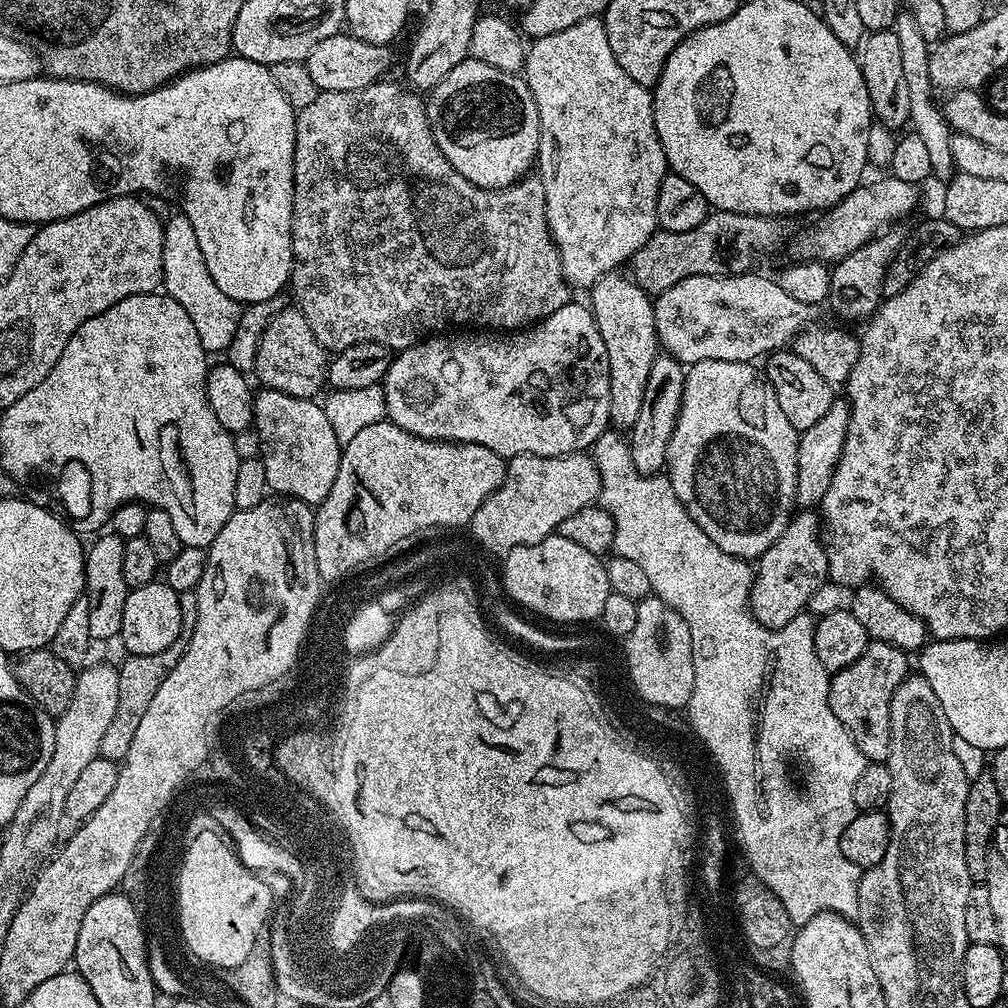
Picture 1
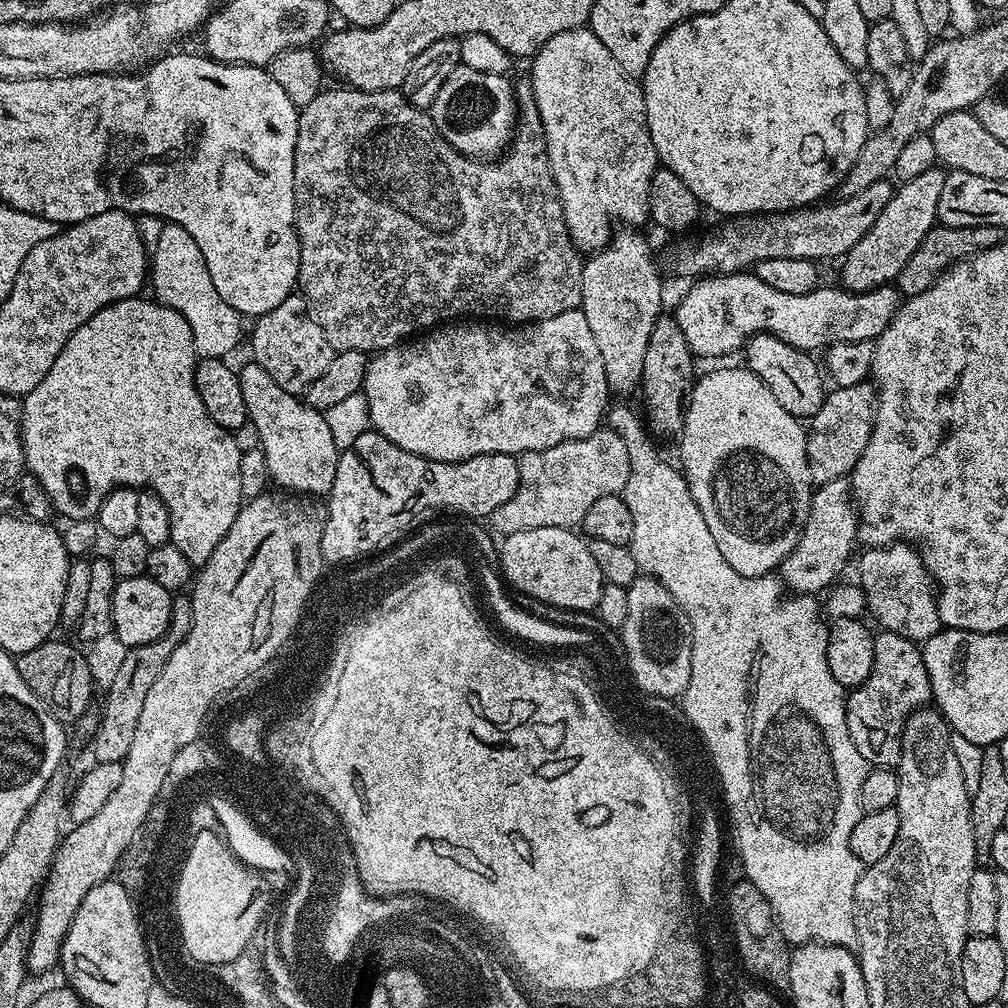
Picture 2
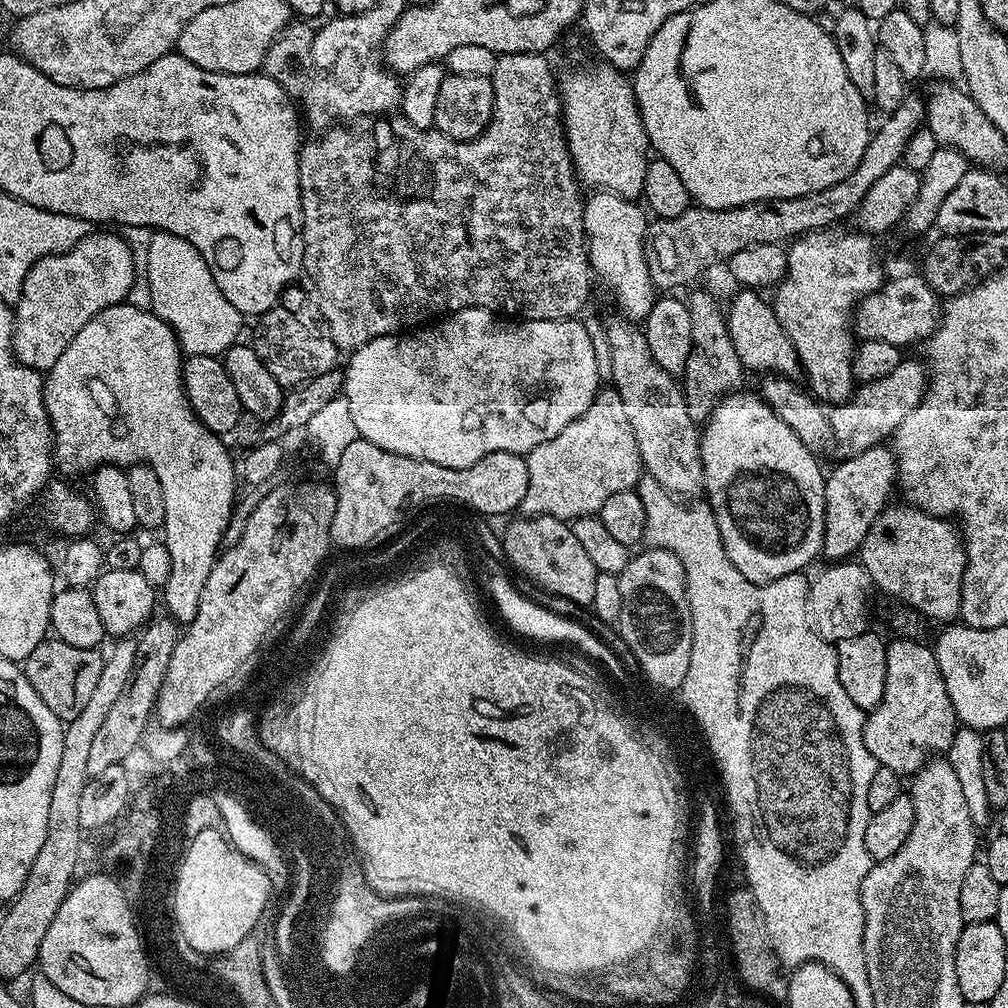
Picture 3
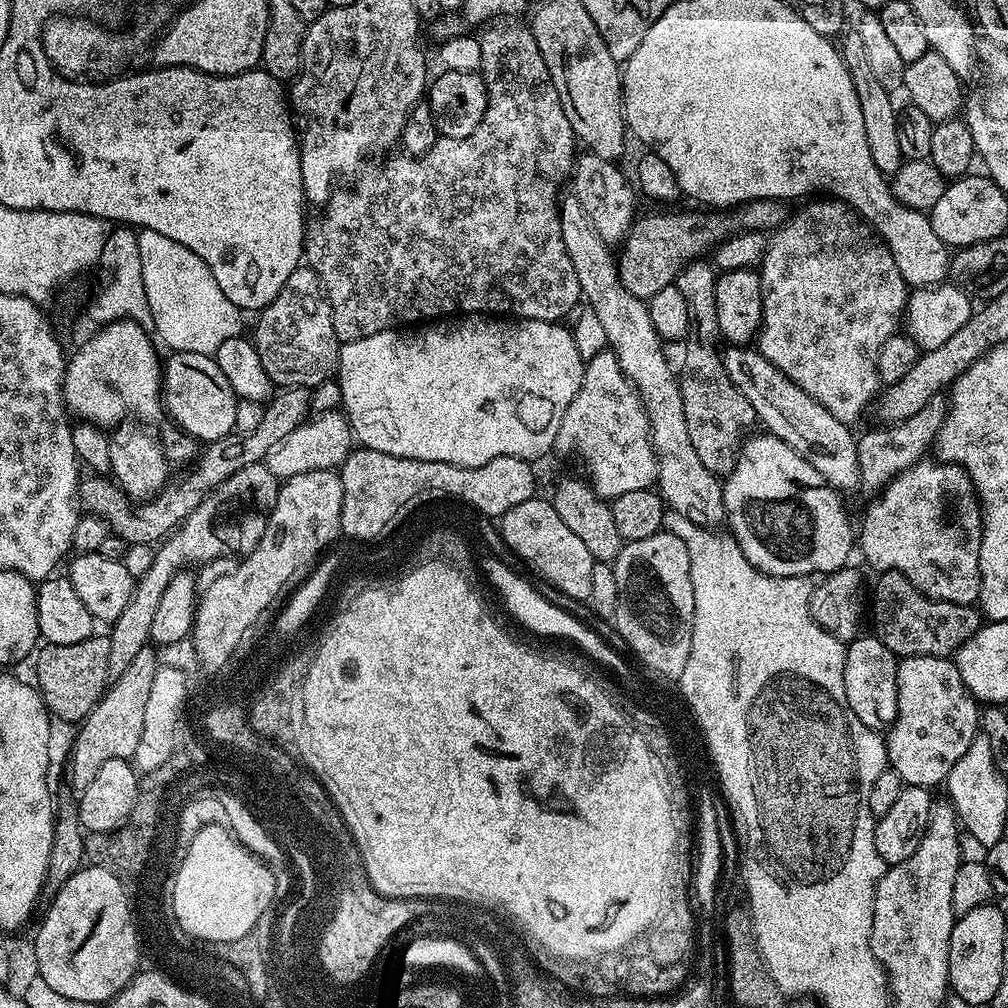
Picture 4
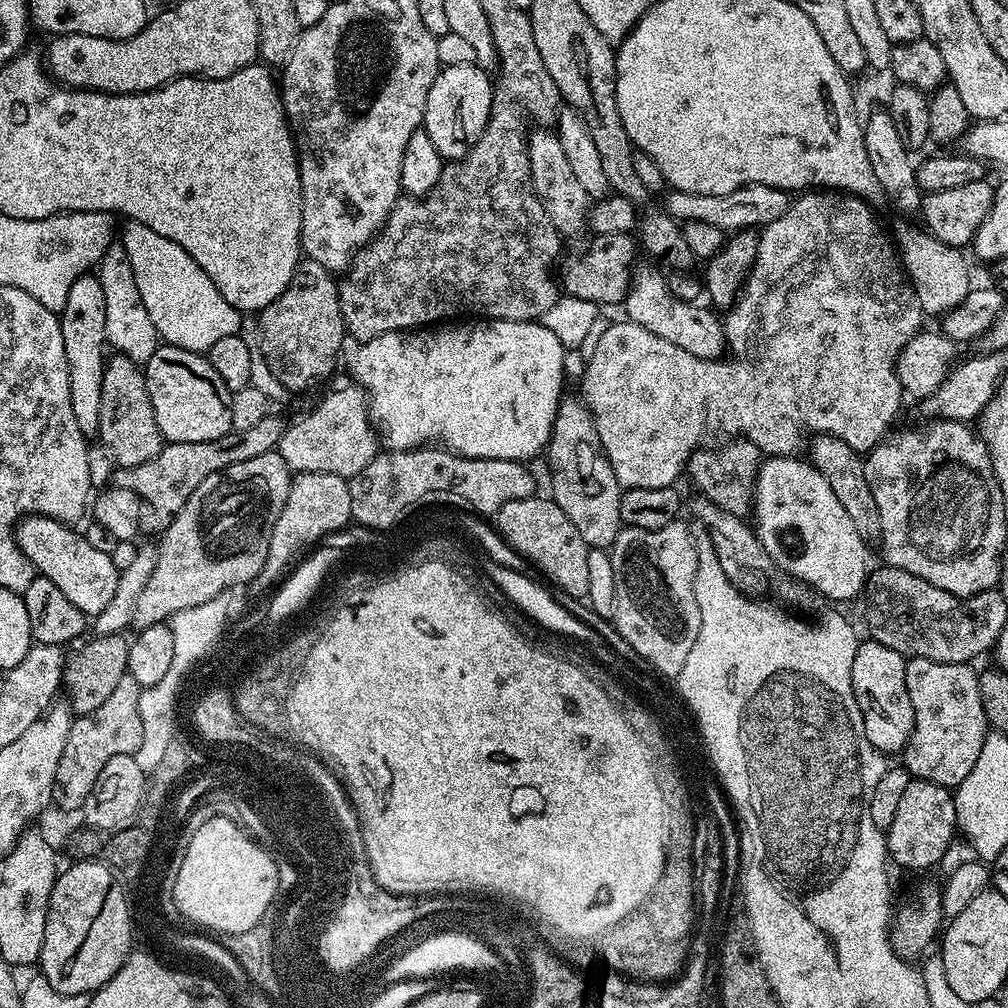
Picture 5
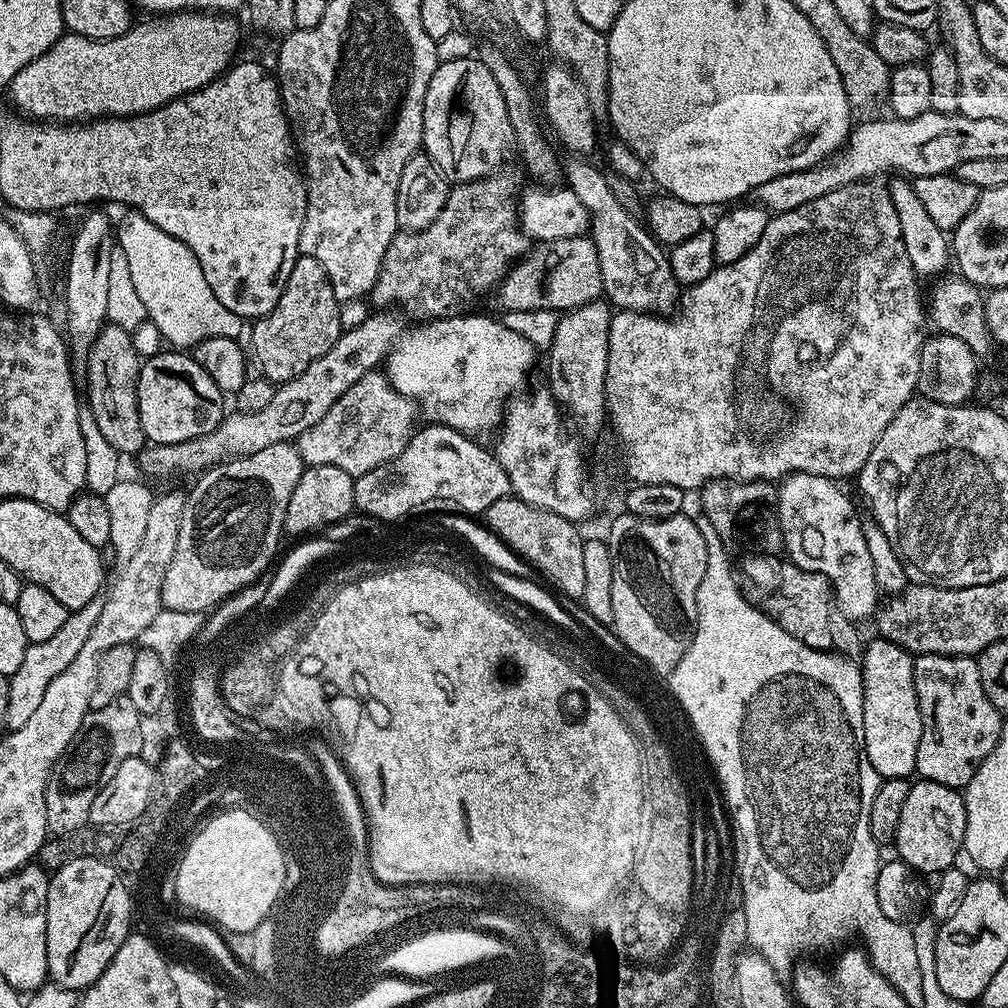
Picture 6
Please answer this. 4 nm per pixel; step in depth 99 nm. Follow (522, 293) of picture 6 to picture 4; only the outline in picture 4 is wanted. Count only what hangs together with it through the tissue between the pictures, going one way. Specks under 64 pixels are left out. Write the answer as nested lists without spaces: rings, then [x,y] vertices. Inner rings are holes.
[[[750,200],[731,214],[721,214],[716,210],[676,213],[666,210],[658,216],[641,215],[624,237],[619,249],[621,252],[618,252],[622,286],[626,286],[626,290],[638,299],[648,302],[660,290],[675,284],[676,275],[686,264],[707,257],[716,245],[729,236],[735,236],[737,232],[775,232],[790,215],[789,209],[784,208],[787,207],[779,200]]]

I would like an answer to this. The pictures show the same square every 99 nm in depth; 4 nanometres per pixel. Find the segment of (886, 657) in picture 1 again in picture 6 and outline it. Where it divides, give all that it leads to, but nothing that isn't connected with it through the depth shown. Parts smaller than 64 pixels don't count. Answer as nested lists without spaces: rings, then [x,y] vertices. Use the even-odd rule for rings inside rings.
[[[926,654],[913,659],[914,686],[922,714],[922,742],[918,742],[915,775],[963,790],[978,766],[998,742],[1002,718],[982,690],[978,666],[971,656]]]

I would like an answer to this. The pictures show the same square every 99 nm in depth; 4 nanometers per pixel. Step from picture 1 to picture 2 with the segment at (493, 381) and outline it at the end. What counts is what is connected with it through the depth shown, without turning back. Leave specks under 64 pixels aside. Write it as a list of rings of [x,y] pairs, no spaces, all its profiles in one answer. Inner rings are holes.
[[[579,308],[570,310],[566,314],[554,314],[554,318],[533,320],[530,324],[519,326],[505,326],[500,322],[445,322],[425,331],[411,342],[396,344],[392,348],[385,348],[384,351],[375,353],[368,361],[362,391],[368,403],[368,418],[375,431],[381,432],[387,440],[394,442],[394,446],[402,446],[402,450],[410,450],[419,456],[451,464],[491,452],[501,452],[507,456],[541,452],[567,440],[586,438],[601,427],[610,404],[610,399],[608,400],[610,389],[606,382],[606,370],[602,366],[602,354],[598,354],[594,334],[590,331],[590,325],[586,323],[586,314]]]

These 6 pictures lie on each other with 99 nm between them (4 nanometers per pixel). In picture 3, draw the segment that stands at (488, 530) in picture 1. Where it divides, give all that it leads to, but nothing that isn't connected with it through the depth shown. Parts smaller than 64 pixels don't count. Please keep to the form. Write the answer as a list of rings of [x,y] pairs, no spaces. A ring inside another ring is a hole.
[[[611,386],[601,387],[586,414],[582,414],[579,420],[570,422],[570,426],[566,426],[562,434],[554,434],[554,438],[534,446],[534,450],[526,454],[526,459],[530,470],[530,486],[526,486],[526,498],[522,498],[519,511],[524,516],[549,516],[565,522],[573,522],[582,516],[595,517],[606,498],[622,494],[622,490],[635,489],[642,475],[634,430],[630,430],[622,398],[618,398],[615,388]]]

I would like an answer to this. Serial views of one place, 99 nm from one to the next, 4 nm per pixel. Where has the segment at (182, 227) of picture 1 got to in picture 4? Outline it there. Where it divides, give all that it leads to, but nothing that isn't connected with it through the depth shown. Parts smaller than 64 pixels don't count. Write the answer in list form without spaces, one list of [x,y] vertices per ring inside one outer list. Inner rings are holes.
[[[141,228],[137,231],[137,240],[139,245],[139,255],[142,260],[142,277],[143,285],[146,288],[147,301],[150,304],[150,312],[153,314],[153,326],[155,335],[160,335],[159,343],[165,344],[168,350],[172,352],[189,352],[190,354],[206,354],[212,356],[218,350],[222,342],[228,338],[234,338],[241,335],[240,316],[241,309],[234,306],[234,302],[230,302],[230,298],[226,298],[226,294],[222,294],[222,286],[218,286],[218,282],[214,278],[214,274],[210,274],[210,266],[206,266],[206,262],[202,262],[202,258],[198,258],[198,254],[194,254],[194,250],[190,250],[186,246],[182,246],[182,242],[174,242],[174,238],[166,238],[166,234],[158,234],[158,230],[150,230],[149,228]]]

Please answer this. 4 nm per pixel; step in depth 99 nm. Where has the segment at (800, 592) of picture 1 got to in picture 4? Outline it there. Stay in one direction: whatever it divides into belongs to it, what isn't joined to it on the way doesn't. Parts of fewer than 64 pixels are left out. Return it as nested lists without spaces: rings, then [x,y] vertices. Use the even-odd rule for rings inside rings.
[[[943,395],[930,398],[918,414],[900,420],[897,424],[884,424],[880,428],[872,428],[856,441],[858,450],[858,466],[860,467],[860,488],[863,491],[879,493],[899,472],[905,472],[912,464],[925,459],[924,452],[933,447],[938,430],[948,413],[948,401]]]

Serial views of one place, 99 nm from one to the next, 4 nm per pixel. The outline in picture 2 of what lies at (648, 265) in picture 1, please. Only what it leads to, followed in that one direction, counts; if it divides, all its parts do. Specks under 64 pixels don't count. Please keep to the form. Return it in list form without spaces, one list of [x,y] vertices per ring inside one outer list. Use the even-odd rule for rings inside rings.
[[[887,179],[874,182],[874,186],[866,186],[862,194],[843,197],[841,204],[823,203],[821,206],[809,206],[807,208],[794,208],[790,212],[777,212],[775,214],[753,214],[747,218],[732,218],[721,228],[700,236],[697,240],[684,240],[676,244],[668,252],[669,273],[691,278],[704,278],[709,274],[727,274],[729,272],[743,272],[755,269],[758,262],[766,262],[766,258],[802,258],[803,260],[832,260],[843,258],[878,222],[878,216],[882,210],[886,210],[886,204],[890,202],[894,191],[893,185],[888,185]]]

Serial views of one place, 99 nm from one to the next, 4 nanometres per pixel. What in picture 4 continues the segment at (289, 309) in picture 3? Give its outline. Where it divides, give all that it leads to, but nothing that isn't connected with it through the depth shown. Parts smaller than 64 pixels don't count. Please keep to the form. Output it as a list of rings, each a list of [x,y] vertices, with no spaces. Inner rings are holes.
[[[307,266],[296,268],[290,278],[286,278],[284,289],[267,304],[259,309],[256,320],[256,336],[254,343],[258,357],[262,360],[266,374],[272,379],[273,385],[280,388],[317,388],[324,380],[333,379],[340,367],[340,346],[342,341],[336,336],[334,318],[328,305],[328,297],[324,295],[324,286],[318,274]]]

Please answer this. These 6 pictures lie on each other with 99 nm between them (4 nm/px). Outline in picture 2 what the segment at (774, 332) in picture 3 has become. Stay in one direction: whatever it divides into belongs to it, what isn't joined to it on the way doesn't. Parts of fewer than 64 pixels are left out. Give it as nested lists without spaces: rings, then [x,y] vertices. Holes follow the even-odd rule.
[[[759,332],[757,336],[753,336],[746,345],[747,352],[748,371],[754,373],[762,382],[766,382],[770,394],[778,398],[782,410],[797,418],[811,418],[816,415],[826,395],[825,377],[822,375],[821,365],[819,368],[811,360],[813,357],[809,353],[782,342],[777,336],[771,336],[769,332]]]

